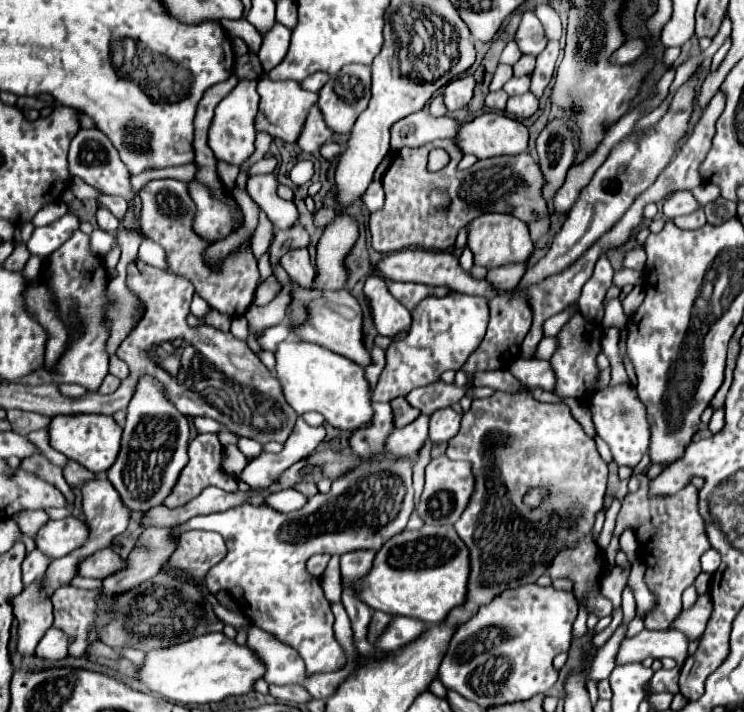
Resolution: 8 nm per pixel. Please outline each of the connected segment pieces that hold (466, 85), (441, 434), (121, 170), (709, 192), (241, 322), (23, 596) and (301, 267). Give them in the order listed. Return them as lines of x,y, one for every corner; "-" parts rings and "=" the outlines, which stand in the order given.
462,76
462,78
454,78
446,84
444,88
444,106
448,108
448,112
456,112
460,108
464,108
474,92
474,78
472,76
=
452,408
436,410
430,416
430,440
432,442
448,442
460,430
460,414
=
80,130
72,142
70,142
70,150
68,150
68,170
72,176
82,178
86,184
94,186
100,194
118,194
128,202
128,212
122,218
122,228
126,230
138,230
140,222
134,216
134,198
136,192
132,190
130,184
130,172
126,170
126,166
122,164
118,150
112,146
112,142
106,138
106,134
102,134
100,130
=
701,184
692,190
692,194
698,201
701,207
704,207
707,202
716,200
720,196
720,190
714,184
=
238,316
238,318
232,320
232,334
236,338
242,338
242,340
248,338
248,322
246,322
244,316
=
40,578
12,600
14,616
18,618
18,648
24,654
32,654
38,640
54,620
52,600
44,594
=
296,248
290,250
288,254
282,256
282,268
288,272
290,280
302,288
310,288
314,280
314,266
310,262
310,254
306,248

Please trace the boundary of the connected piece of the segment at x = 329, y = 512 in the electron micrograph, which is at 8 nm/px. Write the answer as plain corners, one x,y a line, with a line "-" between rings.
388,458
382,464
374,464
374,466
364,464
356,468
354,474
350,474
350,478
340,478
338,482
332,482
332,490
328,494
312,496
310,502
296,512
284,514
270,508
266,502
262,502
260,506
244,504
238,508
230,508
226,512
194,516
186,524
182,524
182,528
178,528
178,534
186,530
212,530
222,534
228,546
228,554
206,576
206,584
210,592
218,592
218,590
232,592
236,604
240,604
240,608
252,620
252,624
268,634
274,634
284,644
296,646
292,638
308,638
308,674
334,672
346,666
346,658
338,642
334,650
334,632
332,632
334,616
330,604
324,598
322,588
318,588
319,583
311,583
313,576
305,571
305,564
310,556
324,554
324,552
334,552
334,554
344,554
350,550
378,552
392,536
400,534
406,528
406,522
414,510
412,498
414,498
412,462
408,460
394,462

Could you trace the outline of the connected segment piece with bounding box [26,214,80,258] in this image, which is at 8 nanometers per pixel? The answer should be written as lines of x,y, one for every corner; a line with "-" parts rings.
66,214
48,226
34,228
32,240
28,240
28,244
26,244
28,252
32,256
38,256
38,258
50,256
54,250
58,250
74,234
74,230
78,230
78,224
80,222
76,216

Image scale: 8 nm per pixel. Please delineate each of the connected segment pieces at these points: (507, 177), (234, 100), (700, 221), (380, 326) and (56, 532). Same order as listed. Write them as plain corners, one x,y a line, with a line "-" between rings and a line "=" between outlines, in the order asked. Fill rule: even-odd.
450,140
430,142
420,148
404,147
394,156
390,168
382,178
386,192
386,204
382,210
370,214
372,248
382,254
402,250
406,246
424,246
432,250
452,250
458,232
476,216
486,212
506,212
514,214
524,222
536,222
550,214
550,206
544,200
544,174
538,162
530,154
518,156
498,156
490,160
480,160
480,174
470,174
468,170
456,170
462,156
454,150
-
434,148
444,148
450,154
450,162
440,172
428,172
428,152
-
434,188
442,188
452,198
448,210
436,210
428,202
428,194
=
240,80
238,86
216,106
210,132
208,132
208,144
218,160
230,162
240,166
252,152
254,152
254,116
258,112
258,92
256,92
258,80
=
698,208
698,210
692,212
692,214
674,218
674,222
678,224
678,228
686,228
686,230
688,230
688,228
700,228
700,226
706,224
706,216
704,216
704,210
=
380,274
366,278
364,294
366,294
366,298
370,298
374,324
376,324
378,334
394,336
396,332
410,328
410,322
412,322
410,312
402,306
400,300
396,300
390,294
388,282
=
68,516
64,520
50,520
36,536
36,548
46,556
62,558
84,546
90,538
90,526
84,520

